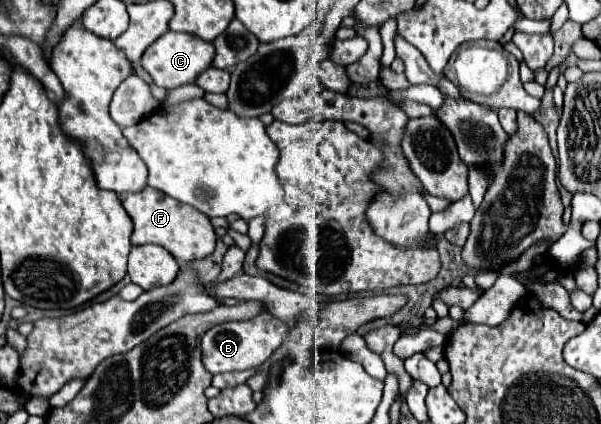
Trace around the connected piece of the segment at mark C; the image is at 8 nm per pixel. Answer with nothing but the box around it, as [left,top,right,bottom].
[141,31,215,89]

